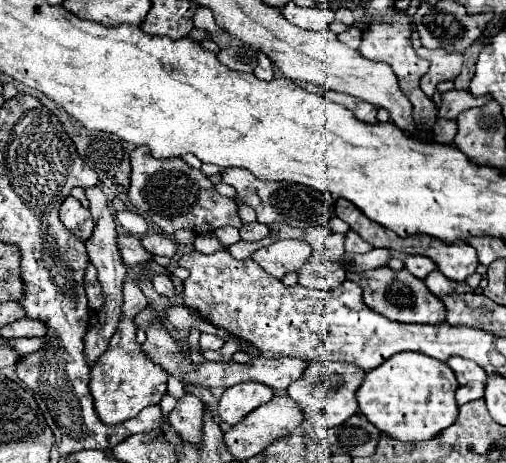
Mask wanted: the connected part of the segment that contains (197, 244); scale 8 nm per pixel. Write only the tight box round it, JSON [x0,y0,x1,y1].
[194,231,224,255]

